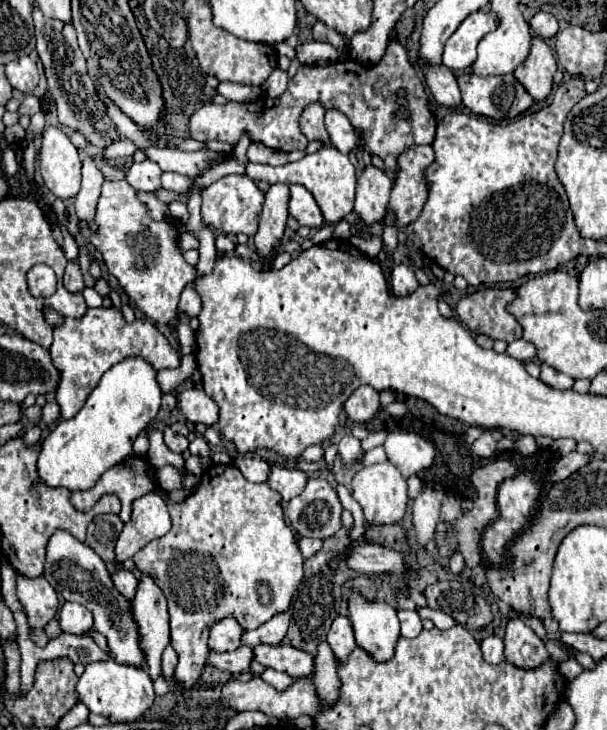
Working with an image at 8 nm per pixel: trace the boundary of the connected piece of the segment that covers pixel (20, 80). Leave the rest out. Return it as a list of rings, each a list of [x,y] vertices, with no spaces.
[[[20,56],[14,62],[6,64],[6,78],[12,84],[12,88],[22,92],[32,92],[38,84],[38,68],[36,62],[30,56]]]

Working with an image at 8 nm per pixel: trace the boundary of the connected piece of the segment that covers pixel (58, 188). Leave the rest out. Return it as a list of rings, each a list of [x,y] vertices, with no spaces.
[[[60,128],[44,130],[38,164],[48,190],[56,198],[68,200],[80,192],[80,156]]]

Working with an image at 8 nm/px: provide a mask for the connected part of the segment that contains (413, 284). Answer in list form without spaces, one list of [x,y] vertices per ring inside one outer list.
[[[406,264],[394,266],[392,276],[390,276],[390,284],[392,284],[392,290],[400,296],[406,296],[408,292],[414,292],[418,288],[418,280]]]

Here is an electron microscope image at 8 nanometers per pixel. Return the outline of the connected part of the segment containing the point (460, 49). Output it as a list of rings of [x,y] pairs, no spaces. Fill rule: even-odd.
[[[490,12],[470,14],[444,46],[444,66],[454,72],[464,72],[476,60],[476,46],[488,32],[496,30],[496,20]]]

